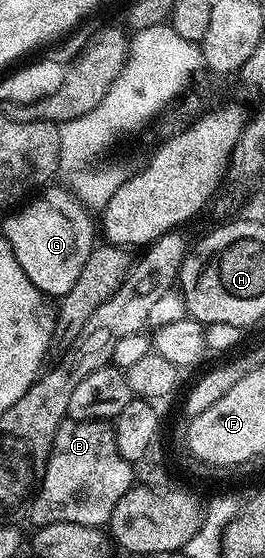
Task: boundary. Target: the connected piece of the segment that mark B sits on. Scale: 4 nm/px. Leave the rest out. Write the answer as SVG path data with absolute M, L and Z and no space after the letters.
M63 421L57 428L39 488L29 503L32 527L62 522L106 527L113 508L117 508L117 500L121 500L136 481L131 470L134 470L132 463L117 452L115 431L107 422Z

